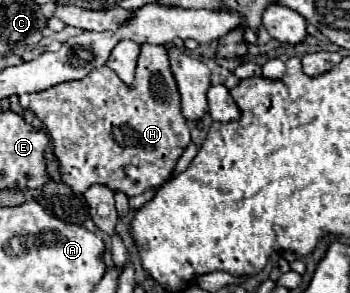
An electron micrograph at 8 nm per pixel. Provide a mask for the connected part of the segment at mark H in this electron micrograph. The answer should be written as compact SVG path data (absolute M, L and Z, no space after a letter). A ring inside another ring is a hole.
M140 46L140 60L132 86L126 86L114 74L114 70L104 65L92 70L82 80L62 82L50 90L34 94L22 94L20 104L22 108L30 108L46 124L48 134L52 134L54 154L60 162L62 182L68 184L76 194L84 194L92 184L104 184L114 192L120 190L132 198L146 192L148 188L162 186L170 178L176 160L190 144L190 130L186 118L180 112L180 94L170 70L166 46Z

